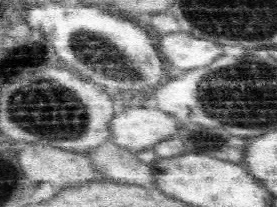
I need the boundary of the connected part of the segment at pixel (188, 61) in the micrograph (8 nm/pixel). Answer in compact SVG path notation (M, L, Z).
M181 31L160 37L159 46L160 51L165 54L165 59L169 60L170 67L181 71L209 66L223 55L225 48L221 44L205 42Z

